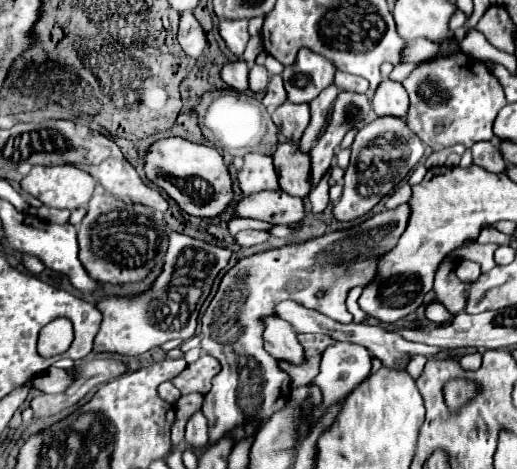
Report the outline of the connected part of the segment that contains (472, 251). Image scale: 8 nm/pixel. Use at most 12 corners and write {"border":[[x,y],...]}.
{"border":[[477,242],[449,253],[449,257],[471,260],[482,273],[496,266],[497,244]]}

